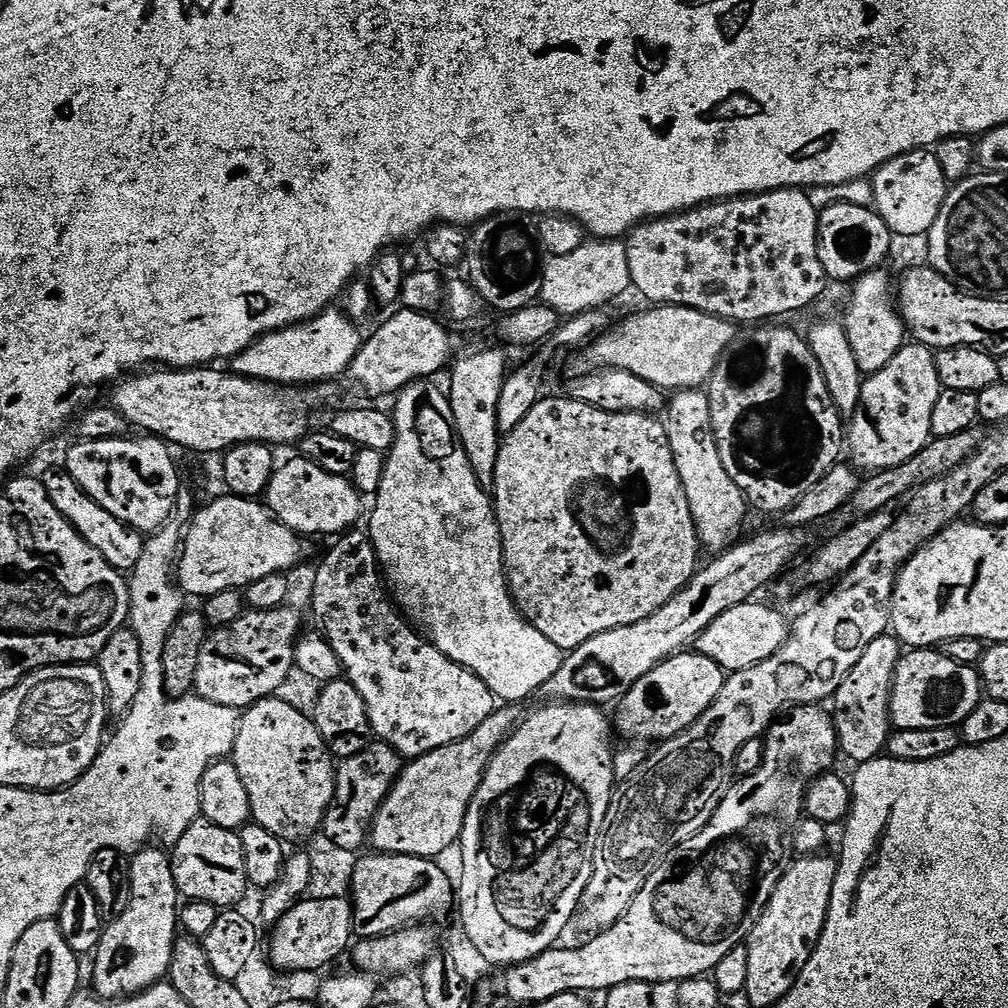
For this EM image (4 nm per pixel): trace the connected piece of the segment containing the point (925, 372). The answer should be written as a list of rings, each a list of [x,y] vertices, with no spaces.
[[[905,343],[904,347],[898,350],[898,354],[890,358],[888,365],[882,370],[871,373],[863,381],[859,411],[851,417],[850,431],[846,436],[846,444],[850,452],[852,448],[851,459],[861,469],[883,470],[914,458],[914,454],[918,454],[918,450],[925,448],[928,441],[933,439],[930,418],[934,415],[934,402],[938,402],[940,391],[942,389],[936,369],[936,352],[927,348],[925,344]]]

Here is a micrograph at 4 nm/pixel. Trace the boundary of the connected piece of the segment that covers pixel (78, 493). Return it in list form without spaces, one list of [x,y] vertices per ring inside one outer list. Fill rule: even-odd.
[[[63,467],[46,469],[42,479],[46,494],[50,494],[50,502],[58,506],[58,514],[62,514],[62,518],[66,518],[66,522],[70,522],[70,526],[74,526],[74,530],[78,530],[78,534],[82,534],[82,538],[86,538],[86,542],[90,542],[90,546],[94,546],[94,550],[98,550],[98,554],[110,562],[110,566],[125,574],[131,573],[132,568],[138,566],[145,541],[141,533],[114,518],[110,510],[102,510],[102,506],[98,506],[98,502],[94,502],[94,498],[90,498],[90,494],[86,494],[86,490],[82,490],[82,486],[78,486],[78,482],[74,482],[72,475]]]

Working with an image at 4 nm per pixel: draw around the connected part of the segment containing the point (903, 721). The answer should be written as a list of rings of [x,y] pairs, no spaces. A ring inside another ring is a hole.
[[[908,650],[900,657],[892,683],[892,723],[904,730],[934,727],[948,730],[952,724],[963,725],[981,699],[982,681],[973,665],[958,662],[940,650]]]

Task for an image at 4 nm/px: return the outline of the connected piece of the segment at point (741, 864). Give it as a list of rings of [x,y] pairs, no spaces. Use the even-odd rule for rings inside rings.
[[[798,704],[787,709],[766,733],[766,739],[763,741],[763,744],[765,743],[764,757],[761,758],[760,765],[745,780],[737,779],[733,783],[728,793],[722,798],[718,810],[714,810],[708,825],[698,835],[675,848],[673,852],[667,852],[663,856],[660,865],[654,870],[654,874],[650,874],[650,878],[646,878],[646,886],[642,886],[642,890],[638,890],[634,902],[630,902],[630,910],[626,910],[626,914],[622,918],[618,918],[618,922],[614,922],[614,926],[597,931],[593,935],[596,937],[589,944],[582,945],[581,948],[557,946],[548,952],[544,952],[538,958],[511,965],[505,971],[508,972],[504,976],[505,994],[516,1004],[534,1006],[538,1002],[546,1002],[558,994],[566,994],[567,992],[589,994],[588,992],[601,991],[600,993],[603,993],[614,986],[622,986],[622,982],[634,982],[635,980],[641,980],[653,986],[659,986],[659,984],[671,984],[672,986],[677,982],[696,977],[707,977],[709,974],[715,973],[718,962],[722,962],[722,958],[726,958],[726,954],[730,954],[730,950],[741,947],[747,941],[748,935],[754,930],[758,918],[762,918],[762,914],[766,910],[778,882],[786,874],[789,866],[792,865],[794,853],[796,852],[796,828],[806,816],[805,800],[808,797],[808,789],[812,787],[813,781],[819,779],[825,773],[833,771],[834,766],[832,766],[832,763],[835,762],[836,756],[838,757],[840,752],[840,738],[836,731],[836,721],[833,713],[829,709],[828,712],[820,704]]]

